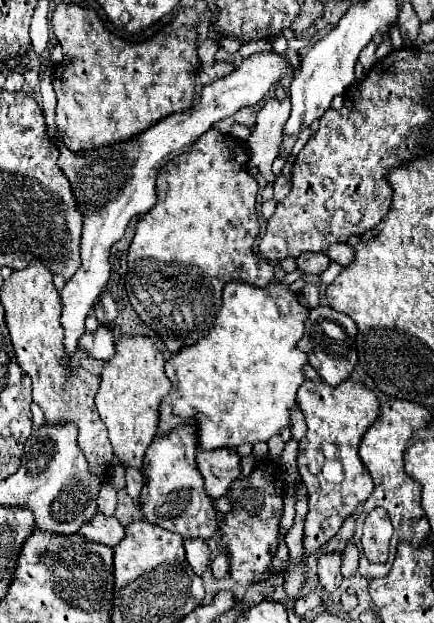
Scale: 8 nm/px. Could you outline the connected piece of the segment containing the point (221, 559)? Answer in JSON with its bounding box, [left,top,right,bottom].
[211,551,229,579]

